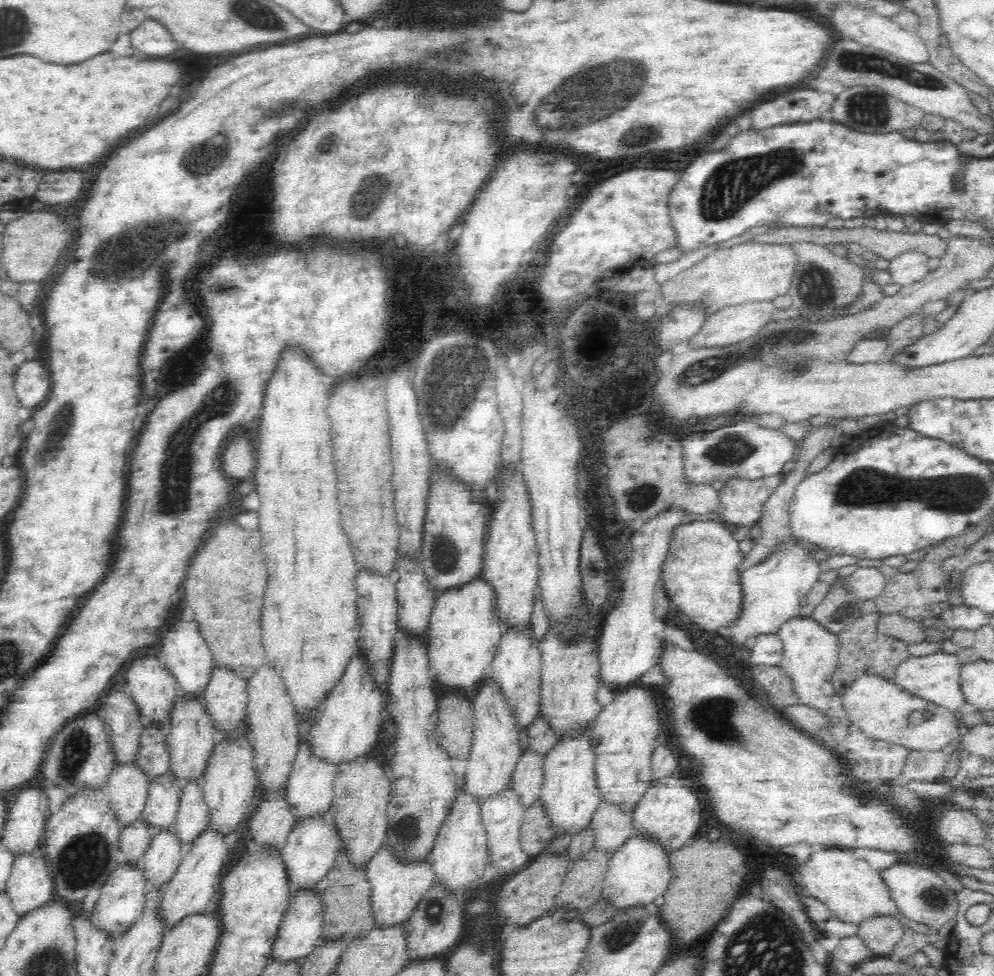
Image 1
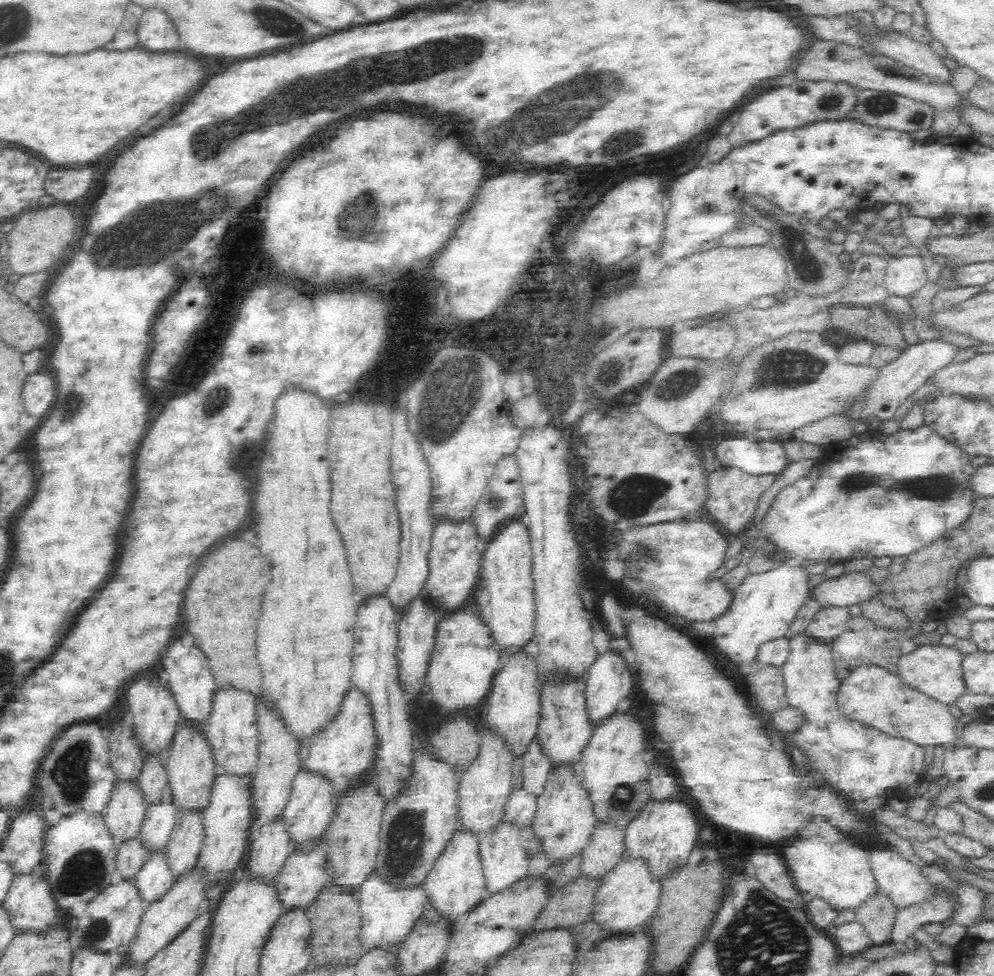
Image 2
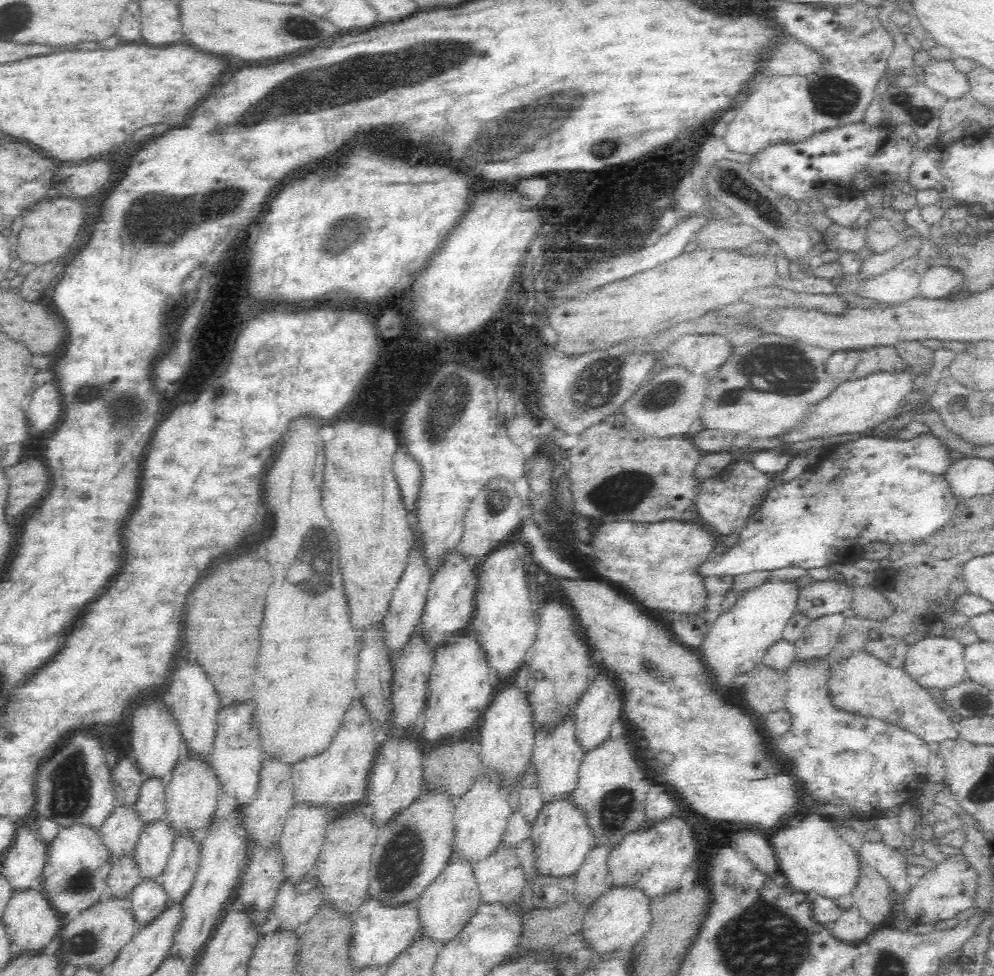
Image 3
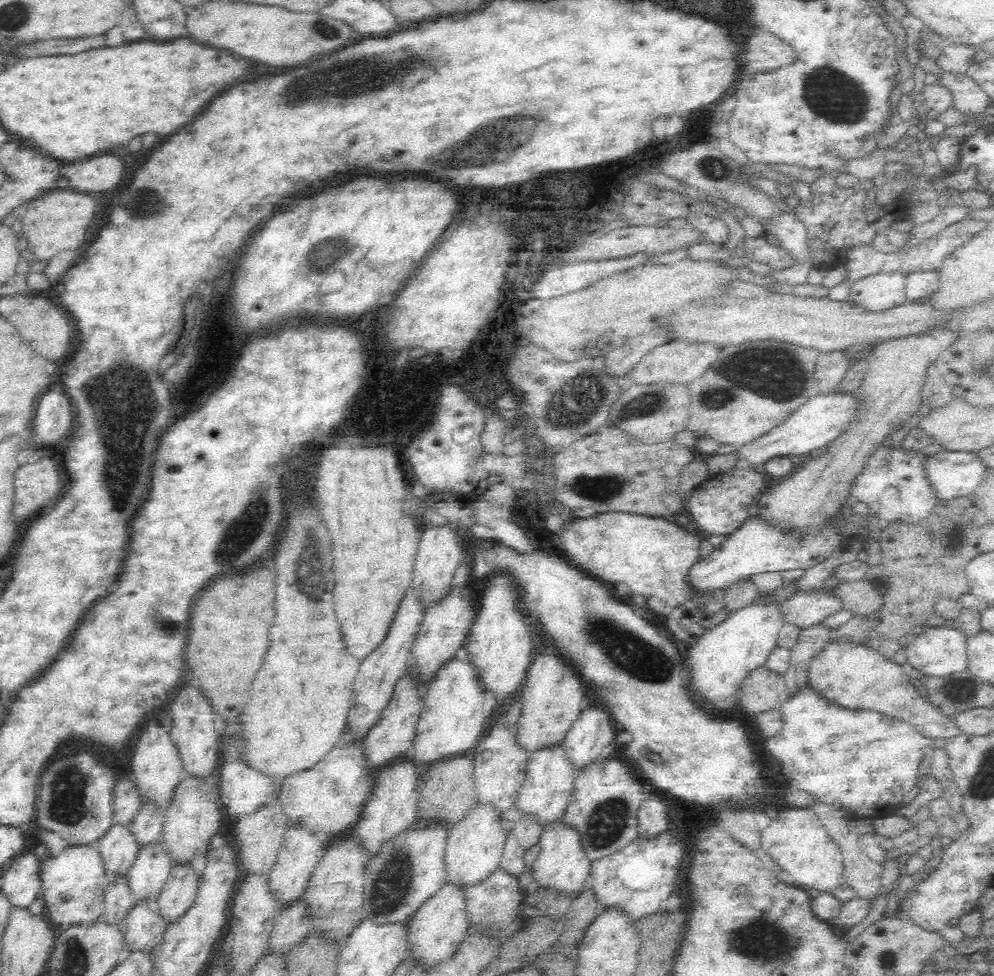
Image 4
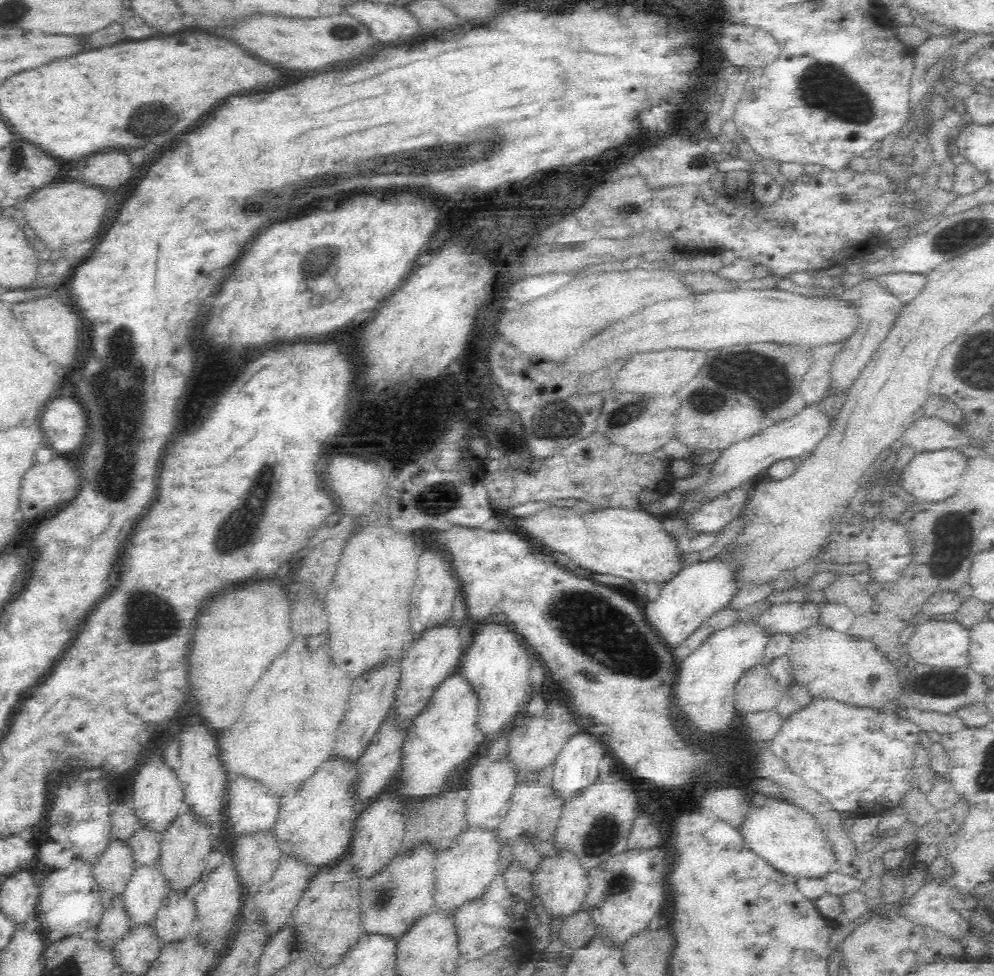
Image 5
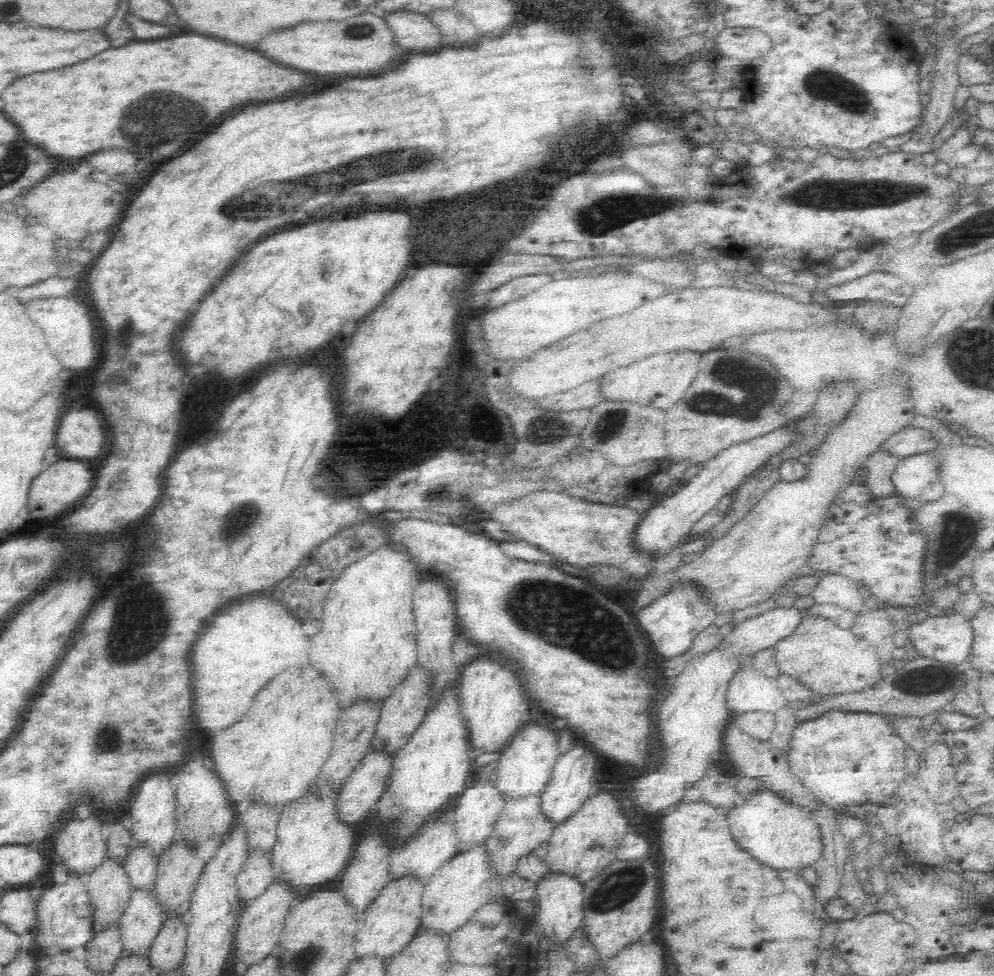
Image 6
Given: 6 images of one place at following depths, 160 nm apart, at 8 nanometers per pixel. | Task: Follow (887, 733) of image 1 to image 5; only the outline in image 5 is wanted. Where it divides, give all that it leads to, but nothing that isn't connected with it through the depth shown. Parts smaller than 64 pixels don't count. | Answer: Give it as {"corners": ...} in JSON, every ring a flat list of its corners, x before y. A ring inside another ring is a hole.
{"corners":[[819,623,808,626,791,637,792,643,786,652,792,669,794,684,804,687,812,697,834,698,850,706,886,706,900,692,901,676,896,678,894,666,884,658,876,647,866,640,854,640,830,626],[912,709,896,710,904,717,916,723,921,732,936,731,940,734,958,732,966,725,963,720,954,712,950,714,942,714,939,712,920,712]]}

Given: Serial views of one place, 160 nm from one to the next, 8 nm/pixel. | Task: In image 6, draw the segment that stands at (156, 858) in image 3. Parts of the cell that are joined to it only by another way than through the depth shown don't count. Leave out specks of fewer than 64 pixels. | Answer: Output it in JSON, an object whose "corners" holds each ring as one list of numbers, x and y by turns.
{"corners":[[132,891,129,907,119,920,118,934,122,950,128,954,148,954,167,919,152,892]]}

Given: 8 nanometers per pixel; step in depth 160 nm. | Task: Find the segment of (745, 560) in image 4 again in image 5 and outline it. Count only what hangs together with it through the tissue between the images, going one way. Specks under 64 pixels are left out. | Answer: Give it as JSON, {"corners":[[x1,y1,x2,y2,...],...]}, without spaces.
{"corners":[[713,555,706,556,705,559,697,564,684,565,676,575,663,582,658,587,658,591,658,600,644,600,644,605,640,606,642,616,648,622,647,625,654,632,658,632,658,638,664,644,676,648,676,646,682,646,683,642,688,640,690,635,694,634,710,617,713,617,717,612,726,608,728,603,731,603,731,599,735,594,733,570,731,570,731,566,727,562,716,560]]}

